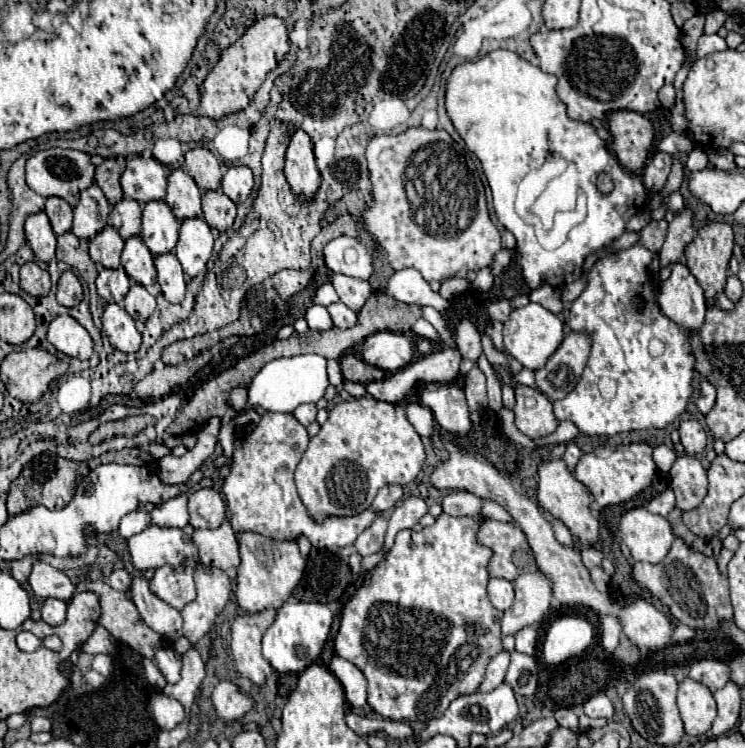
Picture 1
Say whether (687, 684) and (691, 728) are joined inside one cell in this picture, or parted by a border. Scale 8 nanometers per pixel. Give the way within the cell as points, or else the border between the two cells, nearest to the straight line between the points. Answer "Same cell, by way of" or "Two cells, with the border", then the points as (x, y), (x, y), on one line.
Same cell, by way of (689, 697), (690, 727)

